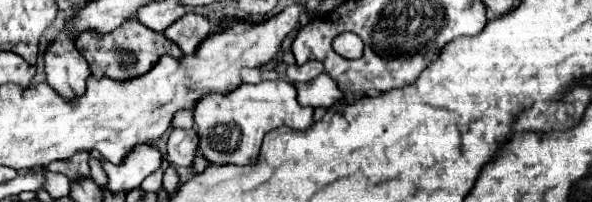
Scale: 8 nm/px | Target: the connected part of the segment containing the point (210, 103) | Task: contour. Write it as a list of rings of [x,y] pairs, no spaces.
[[[285,79],[241,85],[227,95],[207,95],[195,107],[195,125],[201,137],[199,149],[213,165],[251,165],[259,155],[265,133],[281,125],[307,129],[311,123],[313,107],[301,107],[297,103],[297,89]]]

